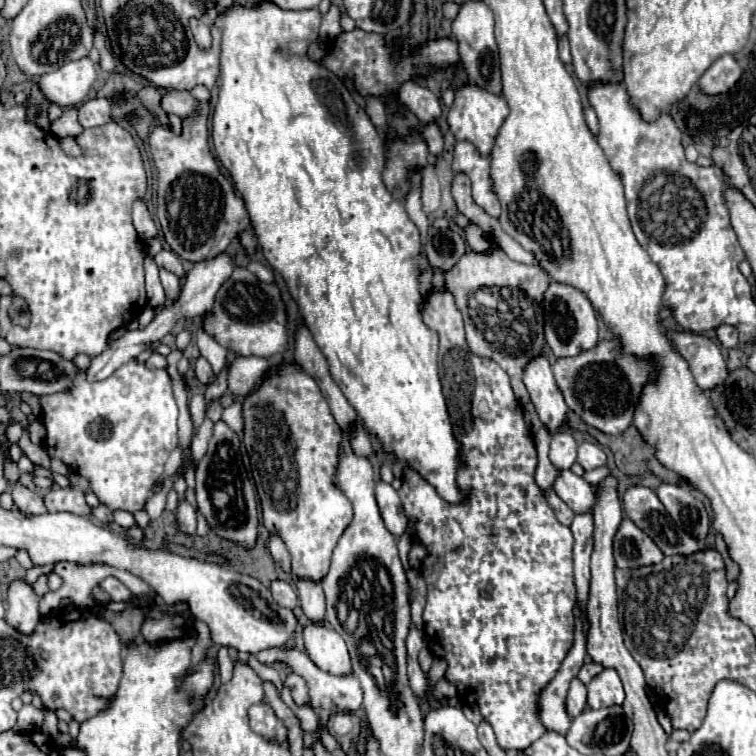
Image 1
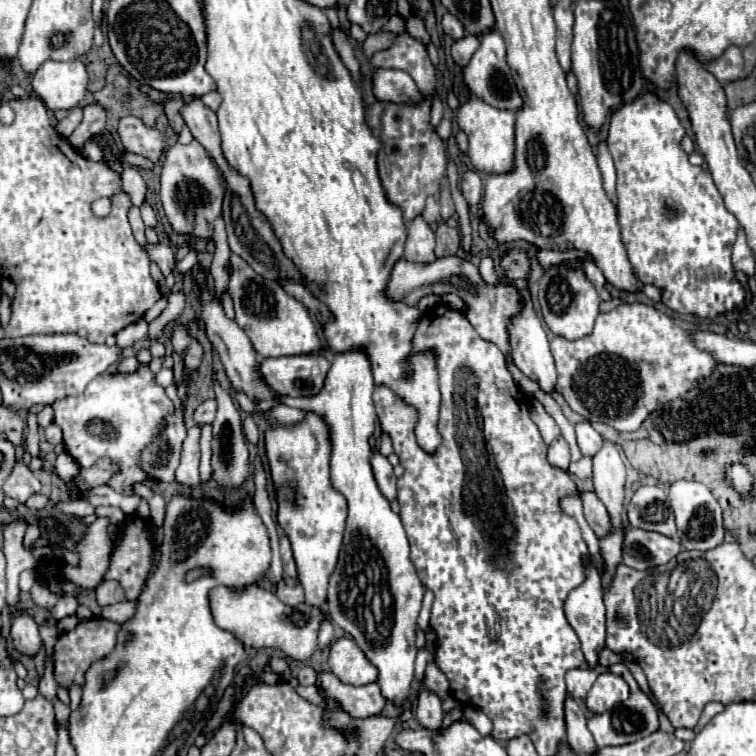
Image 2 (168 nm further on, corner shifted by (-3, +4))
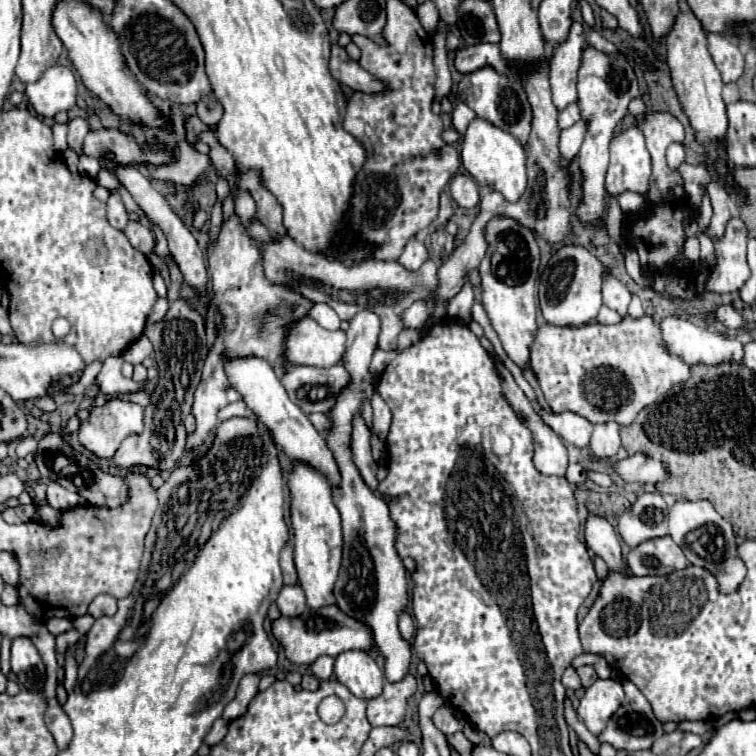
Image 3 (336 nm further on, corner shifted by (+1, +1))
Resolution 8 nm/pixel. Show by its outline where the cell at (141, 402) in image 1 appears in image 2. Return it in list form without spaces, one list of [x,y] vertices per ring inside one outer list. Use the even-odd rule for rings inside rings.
[[[139,364],[135,372],[117,372],[97,376],[87,390],[77,398],[61,398],[53,402],[55,424],[63,430],[65,450],[79,466],[93,466],[99,458],[109,458],[119,470],[109,478],[109,486],[121,494],[135,494],[133,486],[145,482],[149,474],[139,466],[143,450],[167,426],[167,416],[175,406],[165,394],[165,388],[155,382],[155,374],[147,364]]]

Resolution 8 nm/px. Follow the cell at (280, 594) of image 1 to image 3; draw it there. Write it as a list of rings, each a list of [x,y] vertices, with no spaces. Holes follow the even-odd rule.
[[[299,585],[293,587],[283,587],[279,597],[277,597],[277,607],[283,617],[301,617],[305,611],[305,593]]]

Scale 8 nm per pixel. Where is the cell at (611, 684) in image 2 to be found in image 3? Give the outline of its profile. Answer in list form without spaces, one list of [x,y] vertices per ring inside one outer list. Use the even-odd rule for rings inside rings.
[[[597,679],[585,693],[585,697],[579,703],[577,715],[587,725],[587,729],[595,735],[603,733],[607,721],[619,709],[625,693],[621,687],[621,681]]]

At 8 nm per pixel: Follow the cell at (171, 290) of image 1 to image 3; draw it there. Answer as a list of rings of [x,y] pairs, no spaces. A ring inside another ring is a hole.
[[[129,221],[123,233],[127,235],[127,239],[131,241],[131,245],[137,251],[141,251],[147,257],[151,255],[153,245],[155,245],[155,237],[153,237],[153,231],[145,223],[141,223],[141,221]]]

